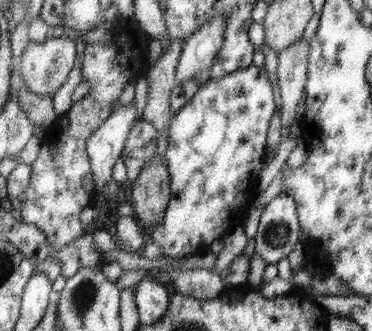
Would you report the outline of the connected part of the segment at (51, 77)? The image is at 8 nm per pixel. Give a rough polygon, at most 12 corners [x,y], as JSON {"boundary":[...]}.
{"boundary":[[68,37],[29,42],[23,85],[53,97],[68,81],[76,45]]}

